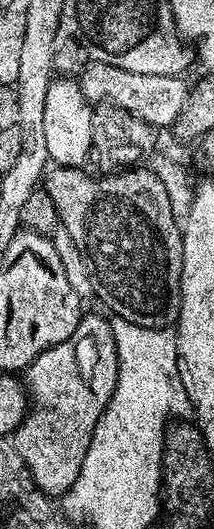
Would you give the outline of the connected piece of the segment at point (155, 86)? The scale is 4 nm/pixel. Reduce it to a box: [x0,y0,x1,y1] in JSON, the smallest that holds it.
[78,64,189,130]

